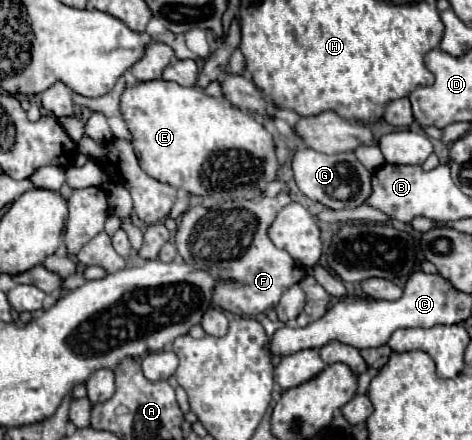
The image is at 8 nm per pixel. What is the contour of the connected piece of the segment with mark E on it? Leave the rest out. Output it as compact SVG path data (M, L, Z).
M146 81L138 87L128 87L122 93L122 115L132 131L132 145L138 155L142 169L176 189L184 189L190 195L200 197L220 197L222 191L230 191L236 187L260 189L264 191L270 181L278 179L280 163L276 157L274 135L258 123L250 113L230 105L226 99L216 99L198 91L196 87L182 87L170 81Z

